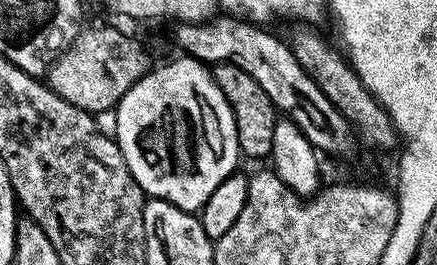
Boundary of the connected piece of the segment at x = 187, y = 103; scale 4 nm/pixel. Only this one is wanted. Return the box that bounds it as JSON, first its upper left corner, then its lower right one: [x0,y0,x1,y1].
[116,59,240,213]

